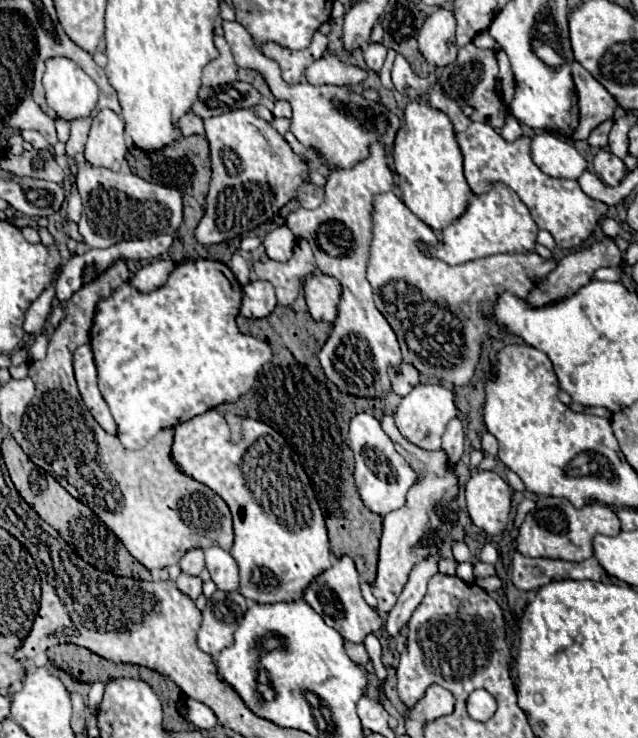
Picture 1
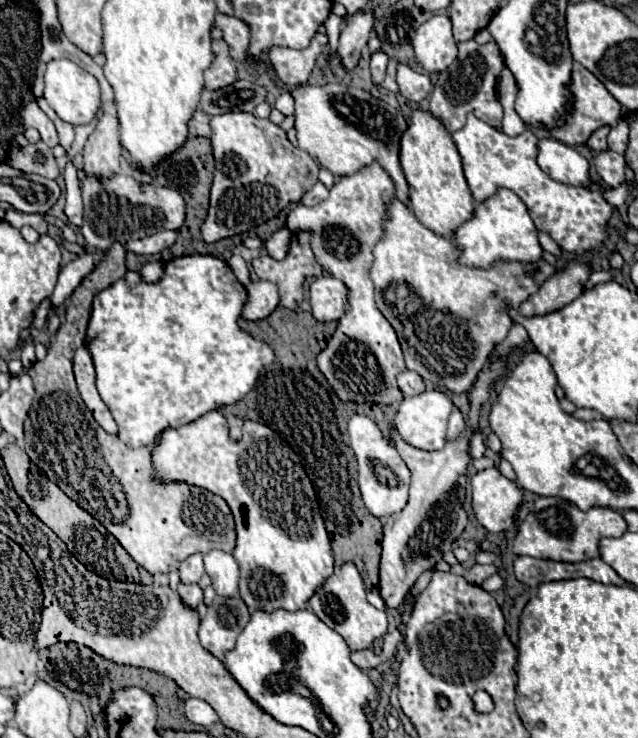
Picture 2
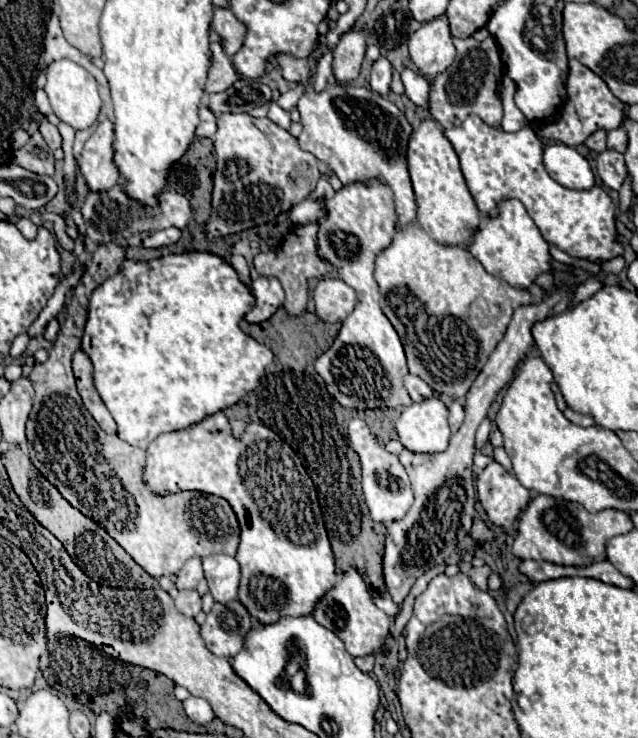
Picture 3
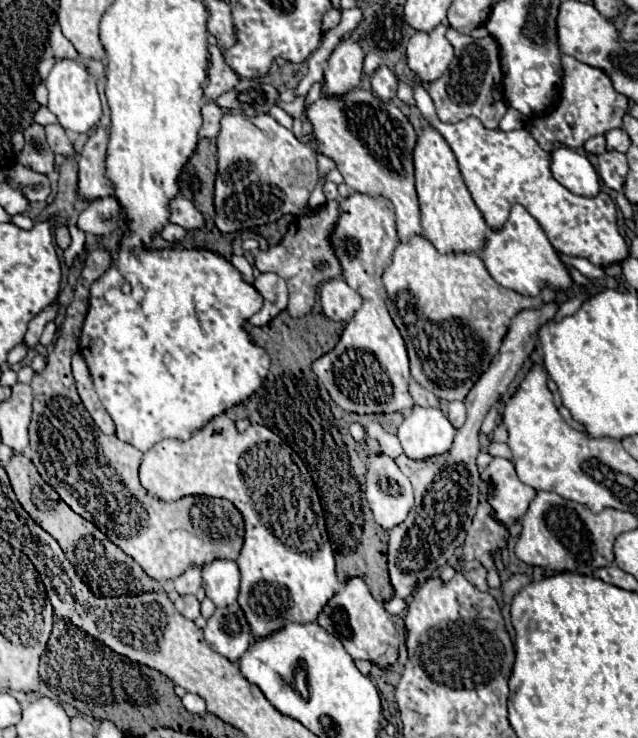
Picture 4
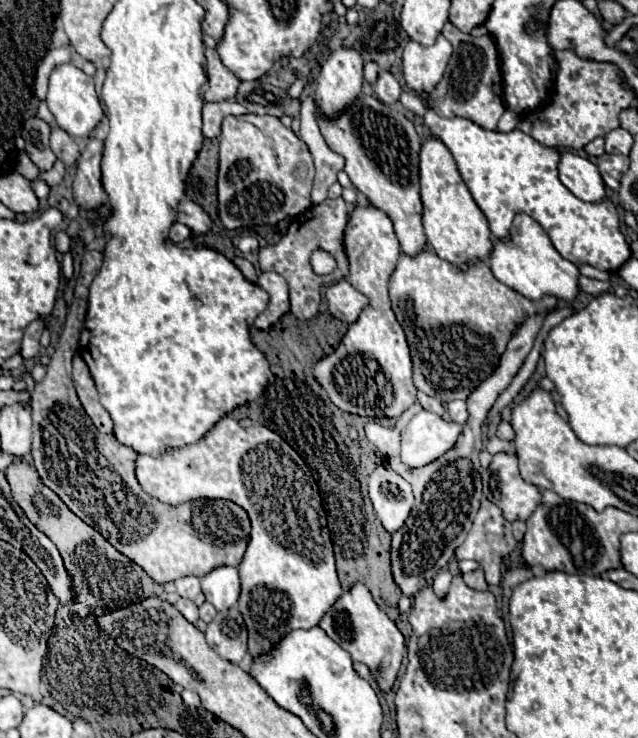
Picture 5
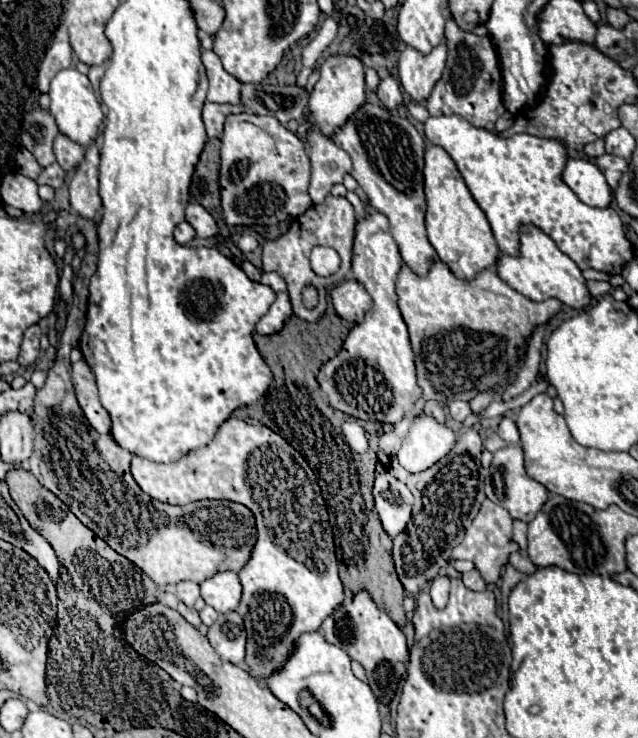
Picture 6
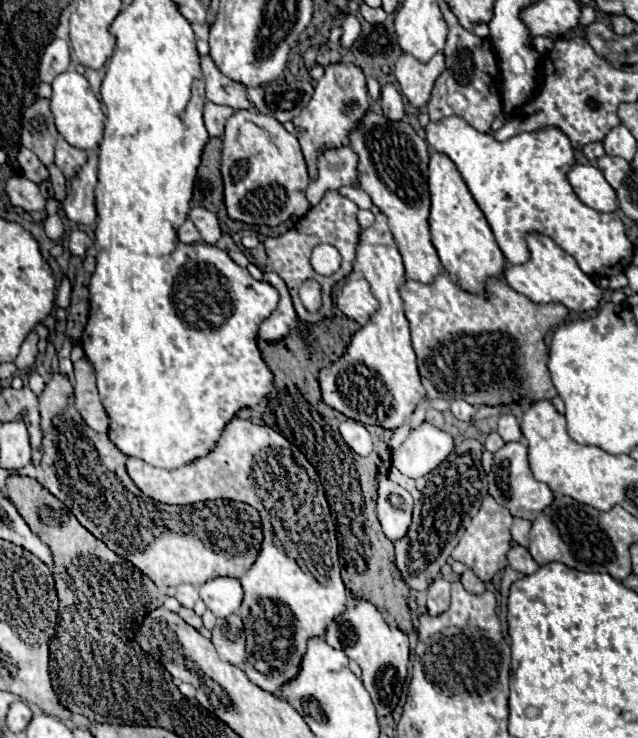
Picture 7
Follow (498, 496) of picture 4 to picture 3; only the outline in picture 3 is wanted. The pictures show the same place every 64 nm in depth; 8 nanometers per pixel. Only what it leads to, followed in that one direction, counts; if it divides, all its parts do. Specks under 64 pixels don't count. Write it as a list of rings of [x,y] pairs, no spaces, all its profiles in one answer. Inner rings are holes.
[[[498,462],[488,464],[476,478],[476,494],[482,510],[486,512],[486,522],[496,528],[512,528],[520,510],[528,504],[530,492],[508,474]]]

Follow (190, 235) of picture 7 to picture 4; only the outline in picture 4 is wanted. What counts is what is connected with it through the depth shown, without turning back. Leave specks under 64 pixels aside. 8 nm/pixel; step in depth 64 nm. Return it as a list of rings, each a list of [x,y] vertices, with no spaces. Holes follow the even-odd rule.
[[[168,224],[168,226],[164,226],[164,228],[160,230],[160,236],[162,236],[166,242],[178,242],[184,234],[186,234],[186,230],[180,228],[180,226],[176,226],[176,224]]]

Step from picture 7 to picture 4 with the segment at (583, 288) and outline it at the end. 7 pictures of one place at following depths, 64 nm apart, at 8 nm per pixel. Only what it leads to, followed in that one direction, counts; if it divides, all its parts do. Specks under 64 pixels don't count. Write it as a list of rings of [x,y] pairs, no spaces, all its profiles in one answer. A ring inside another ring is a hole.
[[[514,204],[510,208],[508,220],[504,222],[502,228],[490,230],[488,240],[484,248],[478,252],[478,256],[482,258],[486,270],[498,284],[516,290],[524,296],[536,296],[536,292],[540,292],[544,284],[560,290],[566,290],[572,284],[570,274],[566,272],[564,264],[558,260],[558,254],[548,242],[544,230],[520,204]]]

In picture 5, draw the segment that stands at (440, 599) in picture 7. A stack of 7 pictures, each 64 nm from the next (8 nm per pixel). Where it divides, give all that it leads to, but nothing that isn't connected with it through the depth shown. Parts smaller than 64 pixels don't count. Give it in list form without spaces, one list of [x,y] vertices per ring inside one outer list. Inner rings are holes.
[[[448,570],[439,572],[438,576],[436,576],[436,580],[434,580],[434,584],[432,584],[434,592],[436,592],[438,596],[444,596],[444,592],[446,592],[448,586],[450,586],[450,580],[452,580],[452,574],[450,574]]]

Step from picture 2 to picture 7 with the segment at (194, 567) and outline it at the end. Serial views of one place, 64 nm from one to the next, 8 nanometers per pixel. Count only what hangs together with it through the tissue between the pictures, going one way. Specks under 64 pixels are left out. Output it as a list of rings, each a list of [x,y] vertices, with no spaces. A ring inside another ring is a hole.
[[[180,584],[178,586],[178,592],[176,592],[176,598],[182,606],[186,608],[194,608],[196,600],[198,600],[198,588],[192,586],[192,584]]]

